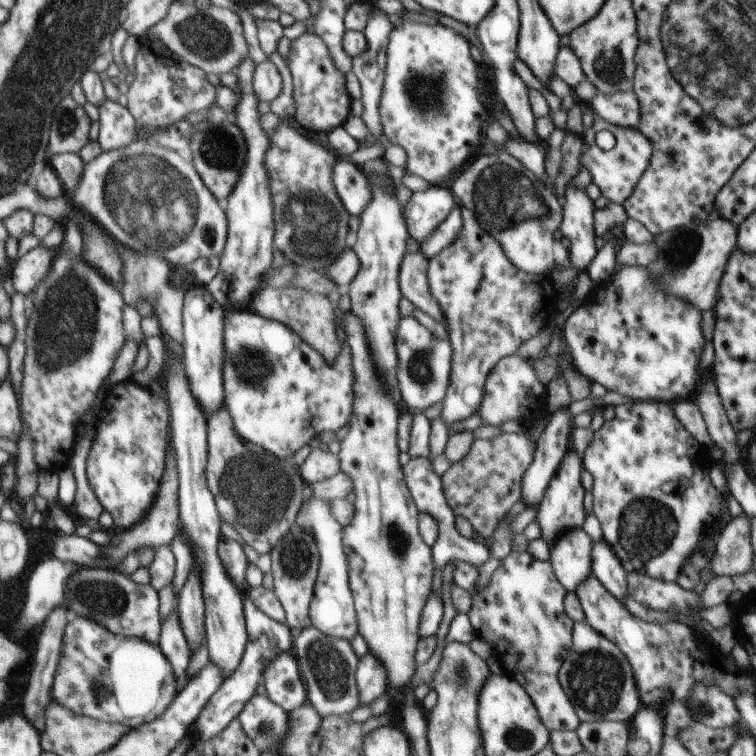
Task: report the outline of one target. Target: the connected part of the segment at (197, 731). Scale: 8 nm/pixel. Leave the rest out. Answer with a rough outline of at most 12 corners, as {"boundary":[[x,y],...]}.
{"boundary":[[243,595],[248,644],[191,728],[197,747],[239,718],[295,638]]}

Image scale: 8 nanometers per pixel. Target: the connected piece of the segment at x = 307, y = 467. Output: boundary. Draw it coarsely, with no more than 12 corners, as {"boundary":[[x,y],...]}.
{"boundary":[[315,448],[298,470],[306,484],[336,476],[337,454]]}

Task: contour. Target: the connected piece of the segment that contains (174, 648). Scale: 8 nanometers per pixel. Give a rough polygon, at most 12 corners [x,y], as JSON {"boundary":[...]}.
{"boundary":[[176,612],[158,643],[174,667],[178,690],[190,682],[192,652]]}

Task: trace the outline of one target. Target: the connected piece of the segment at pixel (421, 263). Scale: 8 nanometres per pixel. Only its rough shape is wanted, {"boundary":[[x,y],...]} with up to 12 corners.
{"boundary":[[407,252],[401,260],[399,286],[416,308],[444,322],[430,296],[429,260]]}

